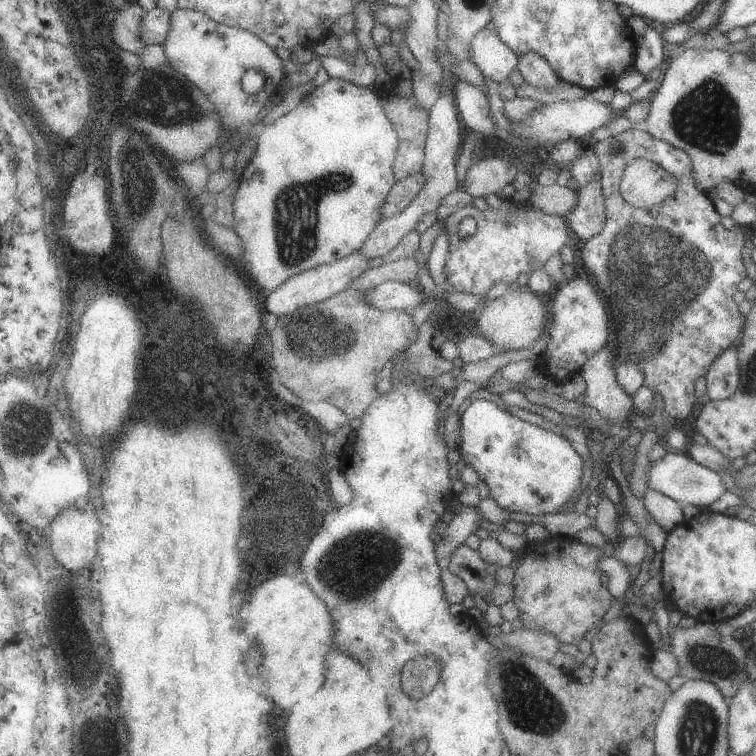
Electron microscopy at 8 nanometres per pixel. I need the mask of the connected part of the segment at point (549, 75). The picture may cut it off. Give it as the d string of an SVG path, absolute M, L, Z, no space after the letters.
M526 52L524 56L518 57L517 70L520 71L526 84L530 84L530 86L534 86L538 90L540 88L548 90L548 88L558 84L558 76L548 65L548 62L534 54L534 52Z

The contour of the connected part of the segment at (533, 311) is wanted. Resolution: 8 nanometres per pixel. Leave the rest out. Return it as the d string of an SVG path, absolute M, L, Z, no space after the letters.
M526 284L516 291L508 289L505 295L482 305L476 318L476 328L486 340L494 342L502 352L531 348L543 335L548 319L548 301L547 298L534 294Z

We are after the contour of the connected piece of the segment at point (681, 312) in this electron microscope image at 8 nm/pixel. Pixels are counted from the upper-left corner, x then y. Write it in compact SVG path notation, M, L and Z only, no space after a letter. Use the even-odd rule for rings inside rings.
M640 127L625 130L620 134L616 134L616 136L611 136L606 138L606 140L598 142L598 144L594 146L594 152L596 156L598 156L598 162L600 162L600 184L602 184L602 194L604 194L604 216L606 220L604 220L604 226L602 226L600 232L586 242L582 250L580 262L585 266L586 273L591 275L595 281L596 288L598 288L600 297L606 306L608 325L612 326L612 334L614 334L617 360L624 360L624 362L630 362L630 364L636 362L638 368L643 368L643 386L648 386L654 393L660 394L666 413L676 420L683 421L692 414L694 405L697 404L695 394L697 387L695 385L696 380L707 374L710 364L712 364L722 352L736 345L740 332L742 331L744 316L740 313L739 306L734 302L733 297L738 290L740 282L747 278L746 266L744 266L744 262L742 261L742 250L744 250L744 244L749 237L748 230L738 224L734 224L732 228L724 228L721 224L722 217L715 210L715 204L712 202L708 192L702 192L702 190L696 186L696 178L694 178L694 174L692 174L691 170L692 160L690 160L690 156L688 156L684 150L679 150L678 148L672 147L668 142L656 139ZM639 157L658 162L662 168L671 173L677 180L676 192L674 192L670 198L666 198L663 202L651 208L632 207L624 201L624 198L622 198L619 192L619 185L626 162L632 160L632 158Z

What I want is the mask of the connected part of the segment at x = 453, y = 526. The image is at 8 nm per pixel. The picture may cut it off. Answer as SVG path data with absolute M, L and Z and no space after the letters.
M463 504L462 510L456 511L452 519L442 524L439 531L442 541L436 542L436 558L440 569L448 567L449 557L458 546L464 544L465 539L474 534L480 525L484 525L484 518L476 506Z

